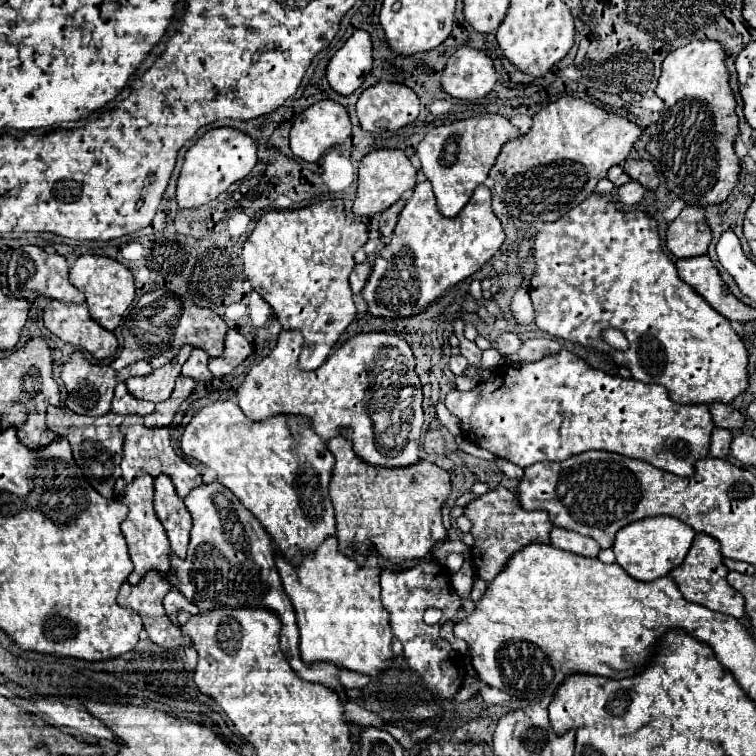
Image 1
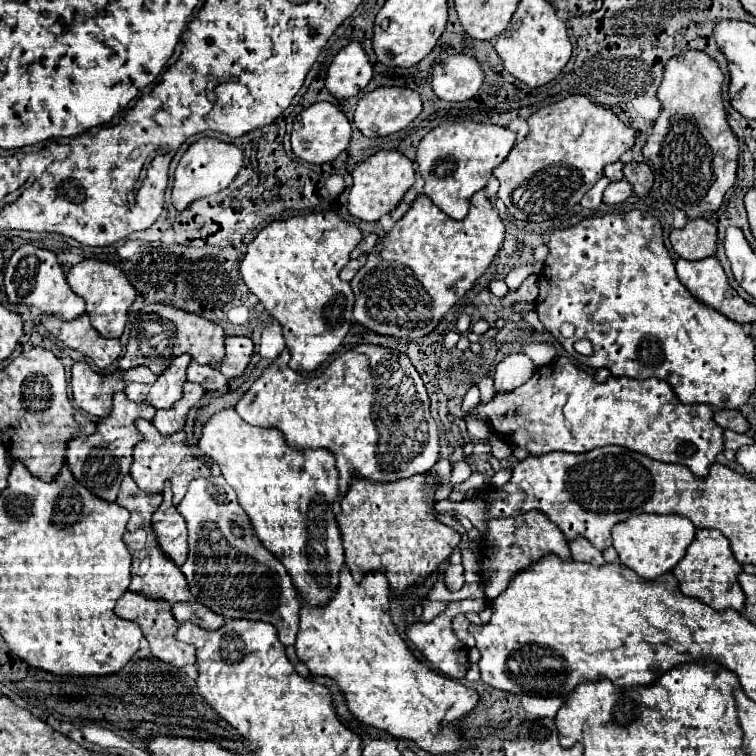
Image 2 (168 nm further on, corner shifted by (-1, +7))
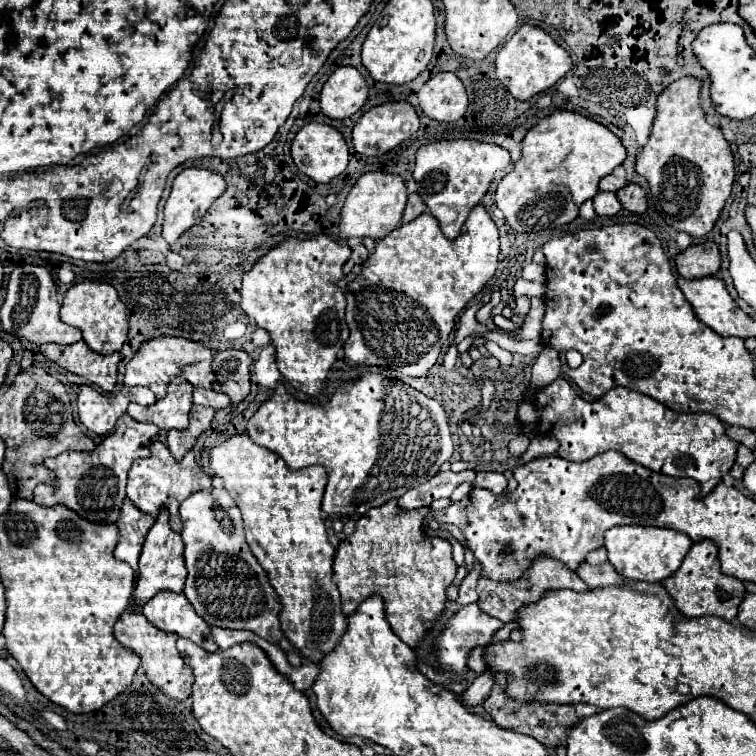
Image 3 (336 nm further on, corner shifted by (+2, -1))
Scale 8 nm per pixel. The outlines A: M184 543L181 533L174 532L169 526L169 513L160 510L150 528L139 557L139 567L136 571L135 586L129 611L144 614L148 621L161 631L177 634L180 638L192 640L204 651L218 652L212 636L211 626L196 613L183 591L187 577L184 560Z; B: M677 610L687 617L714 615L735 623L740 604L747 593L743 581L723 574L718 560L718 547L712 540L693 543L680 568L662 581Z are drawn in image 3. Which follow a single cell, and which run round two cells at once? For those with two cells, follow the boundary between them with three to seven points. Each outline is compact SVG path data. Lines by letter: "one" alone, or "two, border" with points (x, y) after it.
A: two, border (182, 593), (168, 590), (160, 591), (141, 610)
B: one

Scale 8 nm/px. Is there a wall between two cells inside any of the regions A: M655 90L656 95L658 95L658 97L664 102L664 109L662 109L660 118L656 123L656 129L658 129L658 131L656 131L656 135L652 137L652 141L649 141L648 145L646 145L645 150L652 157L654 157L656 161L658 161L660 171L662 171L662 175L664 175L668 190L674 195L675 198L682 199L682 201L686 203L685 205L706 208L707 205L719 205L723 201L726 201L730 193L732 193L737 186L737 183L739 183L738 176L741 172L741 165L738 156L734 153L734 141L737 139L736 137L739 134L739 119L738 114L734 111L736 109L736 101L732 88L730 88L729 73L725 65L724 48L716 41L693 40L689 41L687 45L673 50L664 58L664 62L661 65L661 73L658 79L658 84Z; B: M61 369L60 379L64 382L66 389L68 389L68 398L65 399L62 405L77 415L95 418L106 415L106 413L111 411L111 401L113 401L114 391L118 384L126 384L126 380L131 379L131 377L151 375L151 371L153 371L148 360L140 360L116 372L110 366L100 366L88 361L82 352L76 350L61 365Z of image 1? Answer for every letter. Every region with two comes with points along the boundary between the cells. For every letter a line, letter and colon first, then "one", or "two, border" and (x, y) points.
A: one
B: one

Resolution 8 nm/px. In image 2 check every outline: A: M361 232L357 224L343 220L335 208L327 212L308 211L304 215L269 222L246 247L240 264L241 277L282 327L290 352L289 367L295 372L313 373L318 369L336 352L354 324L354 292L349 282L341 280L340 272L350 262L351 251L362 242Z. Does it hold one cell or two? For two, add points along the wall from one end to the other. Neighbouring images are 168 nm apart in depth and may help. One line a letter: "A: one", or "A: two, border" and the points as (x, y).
A: one

